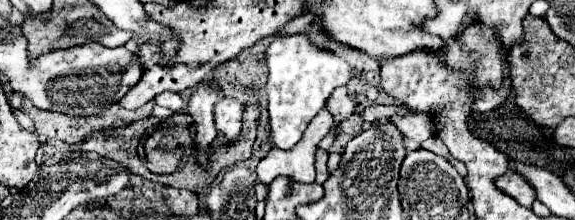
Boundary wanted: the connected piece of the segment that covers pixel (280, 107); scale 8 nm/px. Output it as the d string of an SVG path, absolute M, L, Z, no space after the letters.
M285 35L277 37L265 51L265 63L269 67L269 79L265 85L265 93L269 97L269 137L267 145L271 149L293 149L309 121L325 107L329 95L335 87L345 85L351 79L351 67L345 59L335 55L333 51L319 49L309 41L307 35Z

